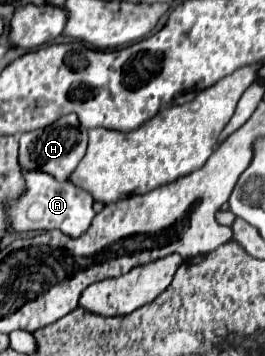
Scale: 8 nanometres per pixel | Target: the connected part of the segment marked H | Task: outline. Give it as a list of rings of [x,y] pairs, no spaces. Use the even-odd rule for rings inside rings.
[[[63,115],[45,129],[23,133],[19,139],[19,163],[29,171],[45,171],[57,181],[67,181],[71,171],[79,165],[87,149],[87,129],[83,129],[75,115]]]

